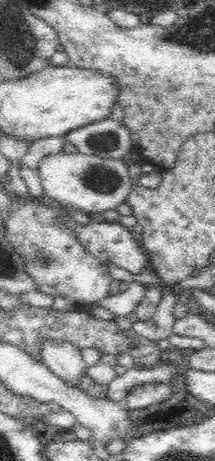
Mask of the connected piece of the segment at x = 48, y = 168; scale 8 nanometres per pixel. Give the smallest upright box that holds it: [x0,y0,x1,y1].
[37,151,136,218]

